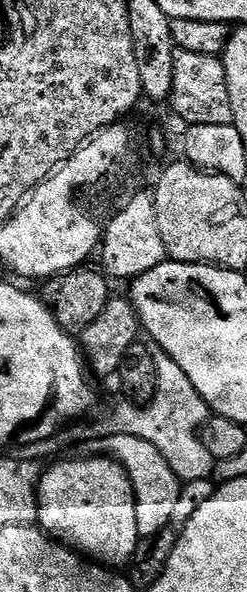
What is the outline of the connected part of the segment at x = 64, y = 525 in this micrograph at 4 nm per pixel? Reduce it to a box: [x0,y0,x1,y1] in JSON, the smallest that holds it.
[38,457,141,569]

